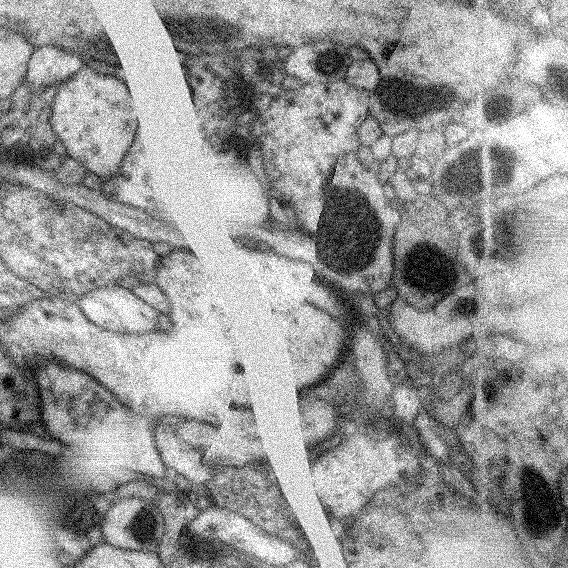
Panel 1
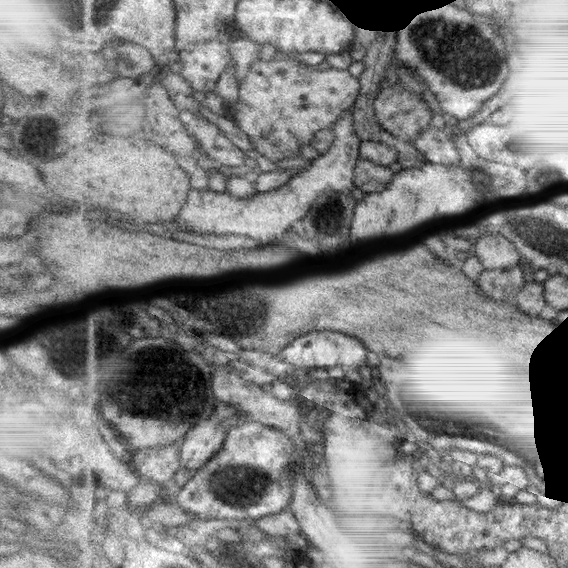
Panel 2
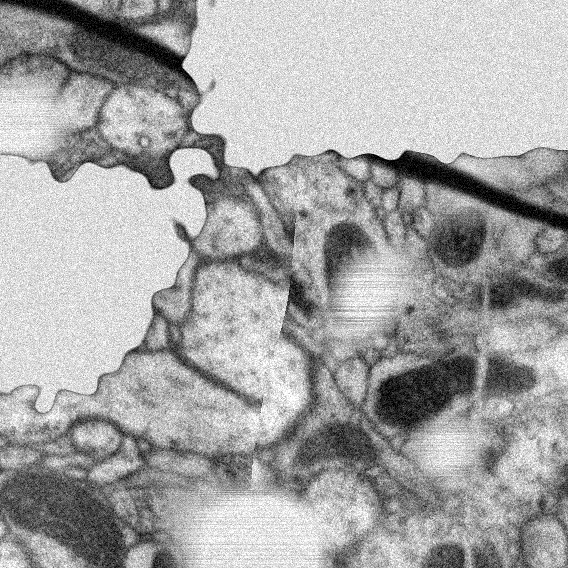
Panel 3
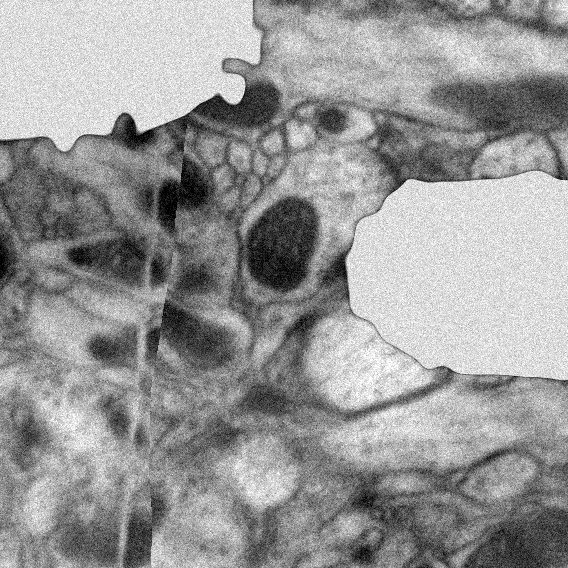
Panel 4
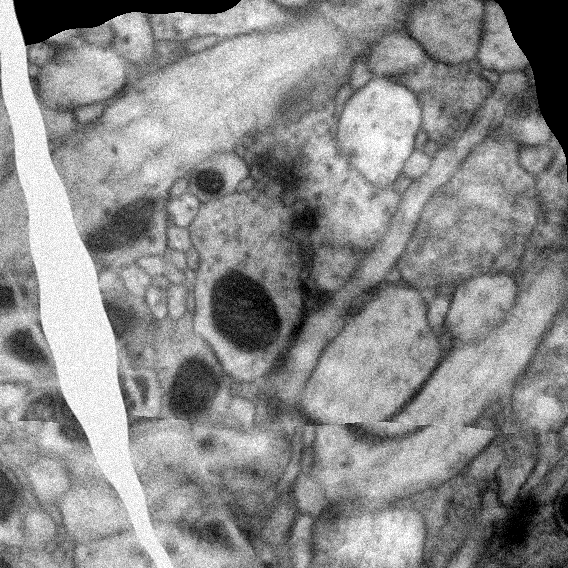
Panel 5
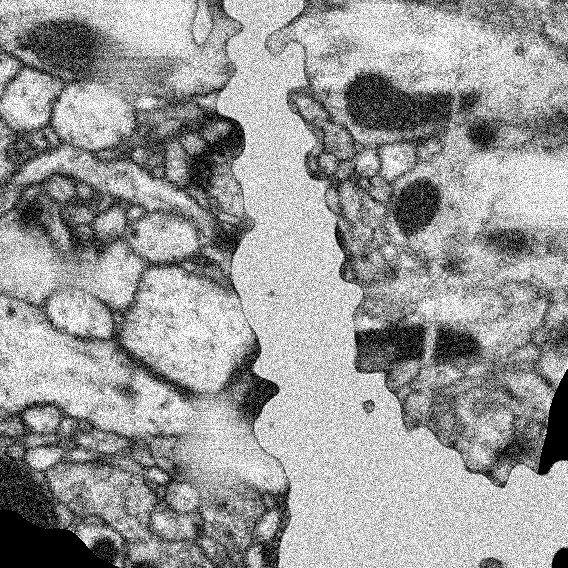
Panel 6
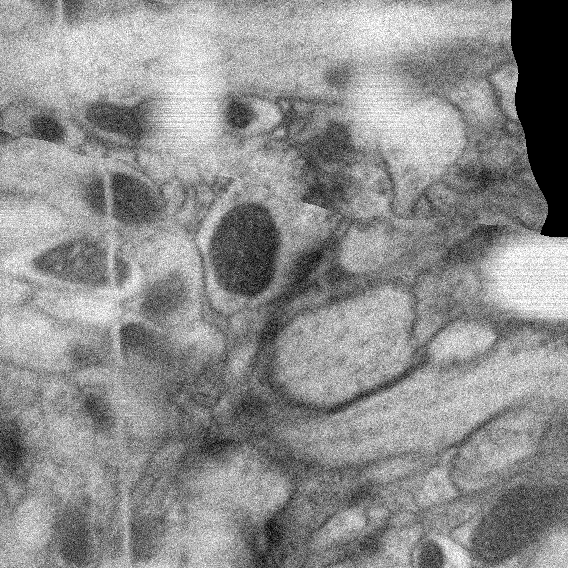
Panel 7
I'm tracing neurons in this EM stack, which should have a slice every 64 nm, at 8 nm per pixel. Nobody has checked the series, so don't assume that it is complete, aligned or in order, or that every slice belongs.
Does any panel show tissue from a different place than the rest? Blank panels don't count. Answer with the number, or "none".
2

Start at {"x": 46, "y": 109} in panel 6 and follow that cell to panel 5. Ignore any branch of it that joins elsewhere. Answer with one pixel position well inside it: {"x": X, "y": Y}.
{"x": 398, "y": 53}

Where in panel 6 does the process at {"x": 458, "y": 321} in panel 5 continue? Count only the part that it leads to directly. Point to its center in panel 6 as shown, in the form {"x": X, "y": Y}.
{"x": 71, "y": 311}

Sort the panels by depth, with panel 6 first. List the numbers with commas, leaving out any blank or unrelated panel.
6, 3, 4, 7, 1, 5

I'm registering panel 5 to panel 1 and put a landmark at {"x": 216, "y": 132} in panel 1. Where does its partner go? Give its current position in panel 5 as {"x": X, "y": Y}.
{"x": 325, "y": 193}

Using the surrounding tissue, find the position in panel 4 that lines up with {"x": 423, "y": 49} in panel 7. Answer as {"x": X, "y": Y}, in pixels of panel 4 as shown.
{"x": 527, "y": 83}

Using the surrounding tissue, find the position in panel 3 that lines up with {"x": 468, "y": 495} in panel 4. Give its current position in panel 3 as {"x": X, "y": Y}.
{"x": 134, "y": 469}

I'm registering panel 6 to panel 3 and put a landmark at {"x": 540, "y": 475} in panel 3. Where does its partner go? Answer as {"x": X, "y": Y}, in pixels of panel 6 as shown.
{"x": 486, "y": 444}

